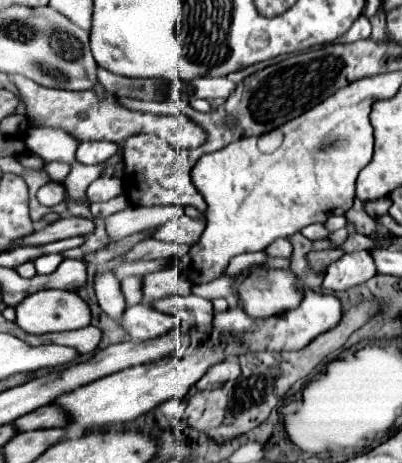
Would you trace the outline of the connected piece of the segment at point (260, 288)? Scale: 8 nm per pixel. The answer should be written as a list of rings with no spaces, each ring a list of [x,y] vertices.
[[[253,268],[237,292],[237,302],[253,318],[277,316],[299,306],[301,298],[299,278],[287,270]]]

